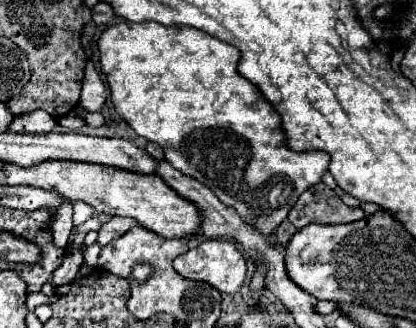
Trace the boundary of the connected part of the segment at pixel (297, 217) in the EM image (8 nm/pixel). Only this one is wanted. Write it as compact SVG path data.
M317 183L307 189L289 211L289 221L301 229L309 223L353 223L365 217L361 207L347 207L341 197L325 183Z

